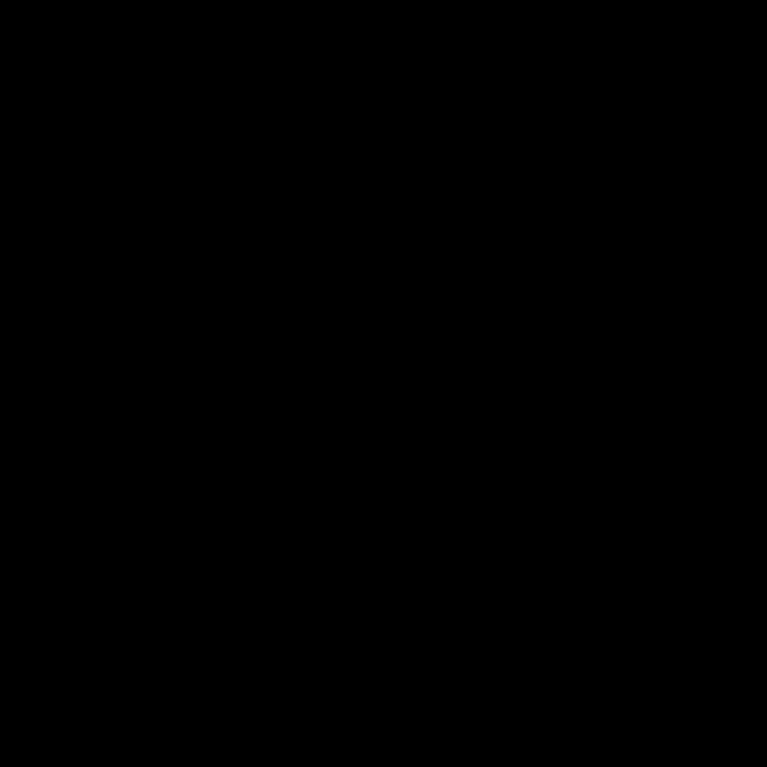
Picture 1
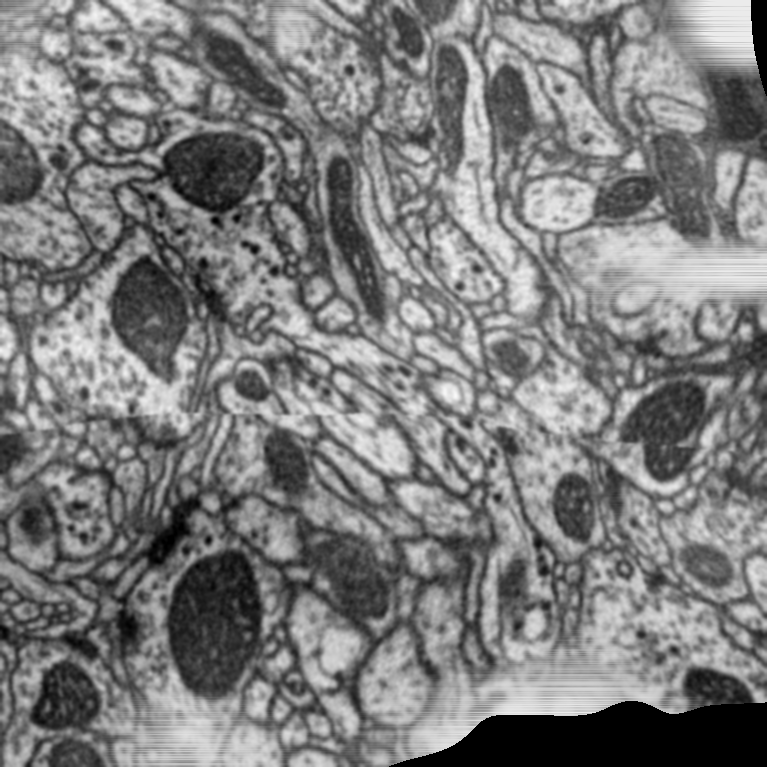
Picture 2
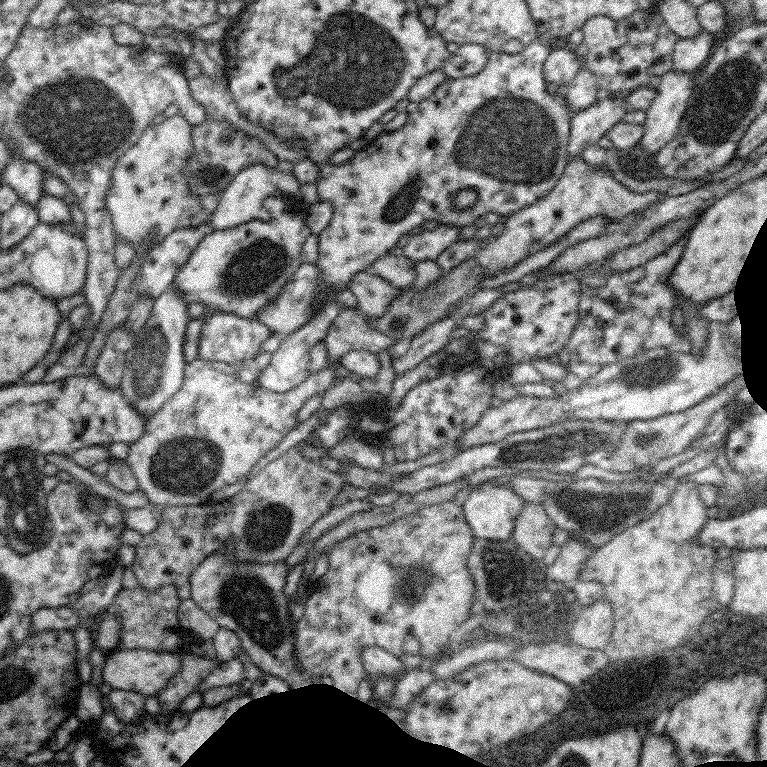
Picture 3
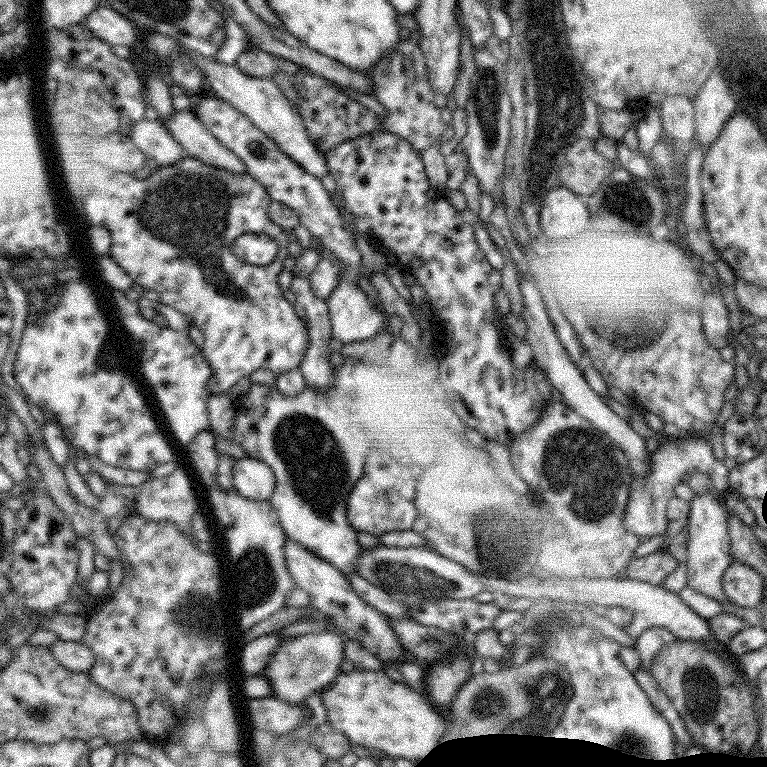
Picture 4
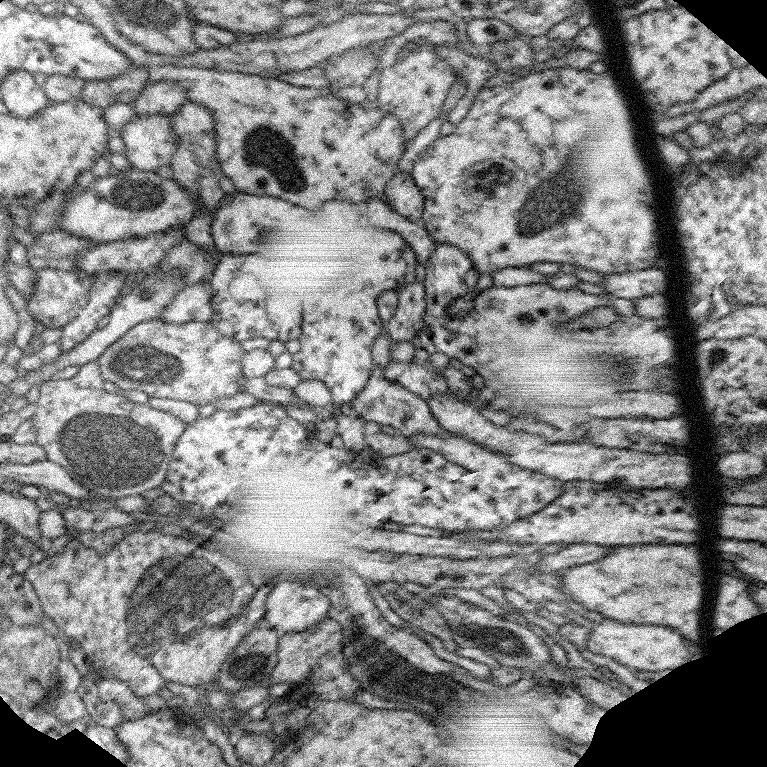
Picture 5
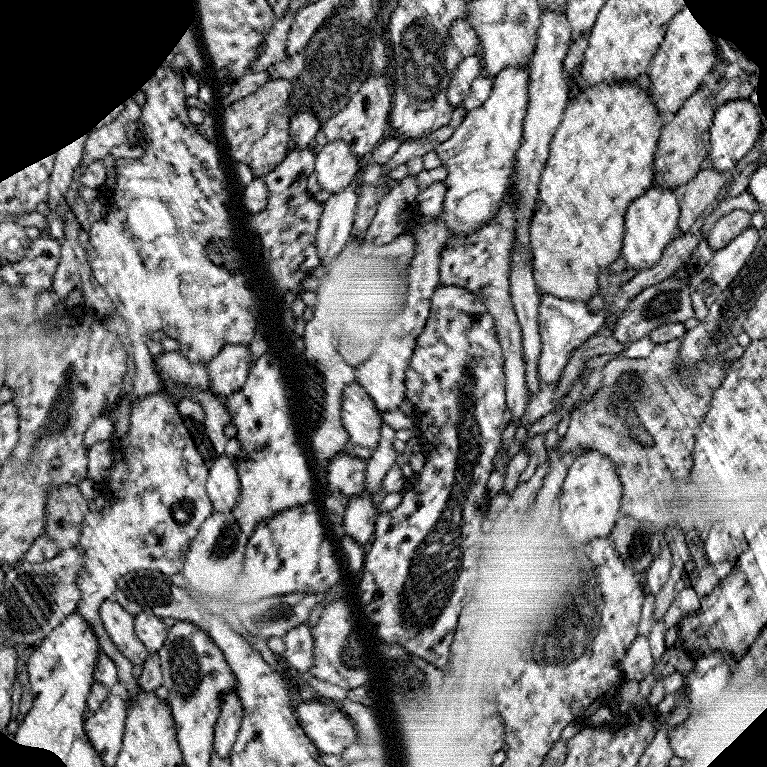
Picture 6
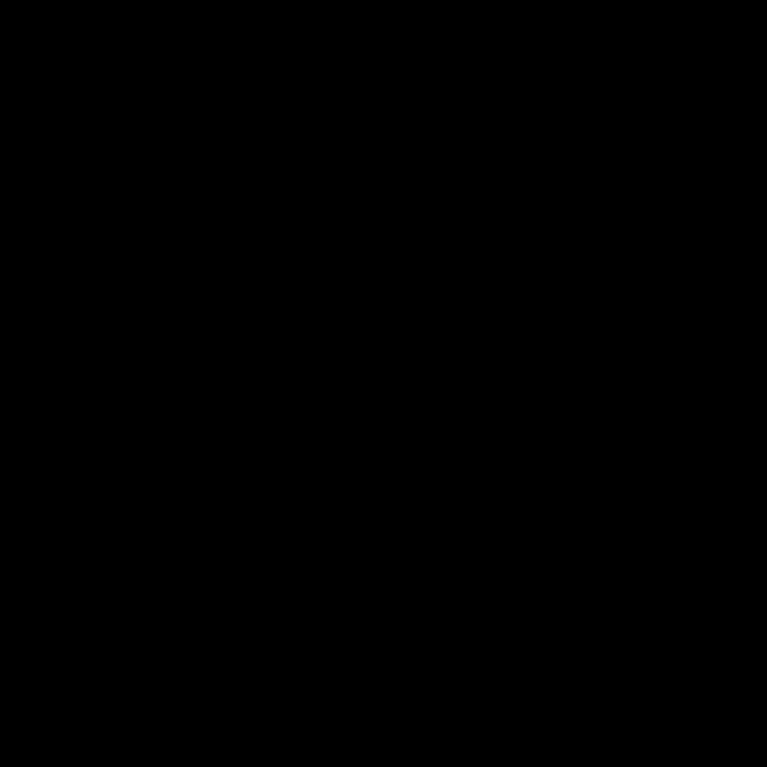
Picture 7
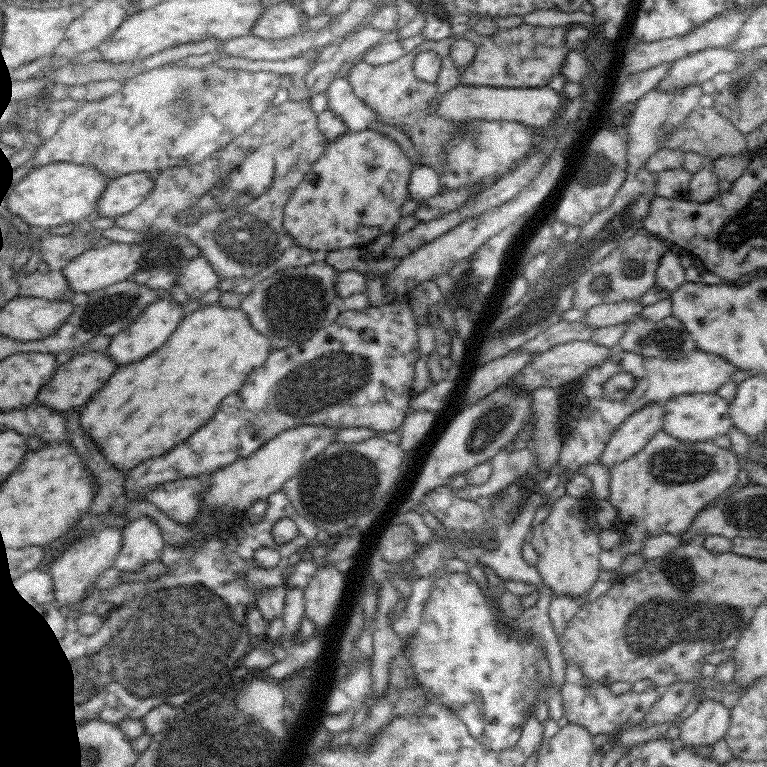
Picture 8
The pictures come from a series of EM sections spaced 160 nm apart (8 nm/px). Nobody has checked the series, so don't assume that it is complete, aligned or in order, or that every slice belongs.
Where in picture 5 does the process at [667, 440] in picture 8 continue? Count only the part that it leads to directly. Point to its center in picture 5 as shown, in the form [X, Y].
[306, 146]

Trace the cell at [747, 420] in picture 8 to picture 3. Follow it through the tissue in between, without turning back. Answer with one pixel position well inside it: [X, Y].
[53, 258]

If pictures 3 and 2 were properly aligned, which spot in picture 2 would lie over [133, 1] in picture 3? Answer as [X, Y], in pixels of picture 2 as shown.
[111, 551]

